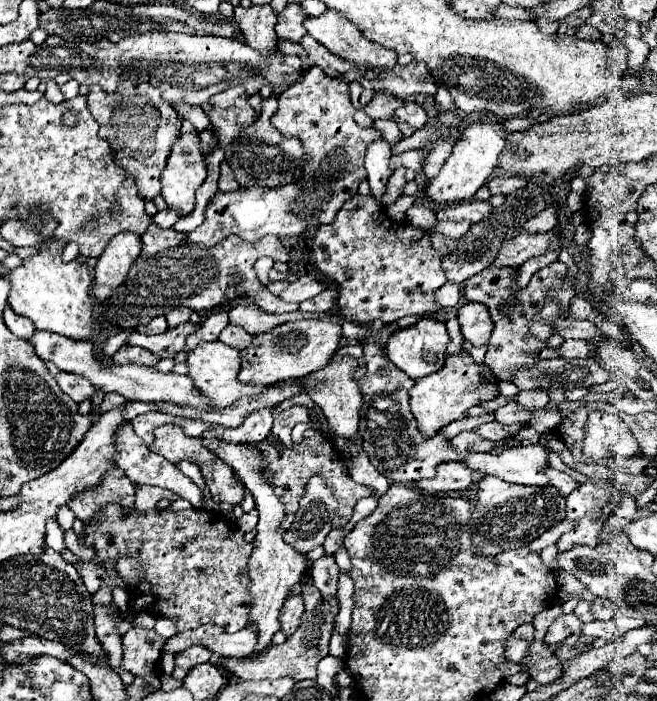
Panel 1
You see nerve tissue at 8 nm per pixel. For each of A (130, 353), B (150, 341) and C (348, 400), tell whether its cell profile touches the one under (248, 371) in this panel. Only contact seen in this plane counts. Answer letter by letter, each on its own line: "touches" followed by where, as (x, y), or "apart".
A: apart
B: apart
C: touches (319, 369)

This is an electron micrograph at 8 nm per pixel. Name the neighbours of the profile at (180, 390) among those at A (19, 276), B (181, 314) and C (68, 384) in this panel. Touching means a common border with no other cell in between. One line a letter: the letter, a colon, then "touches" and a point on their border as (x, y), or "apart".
A: touches (63, 335)
B: apart
C: touches (72, 373)

